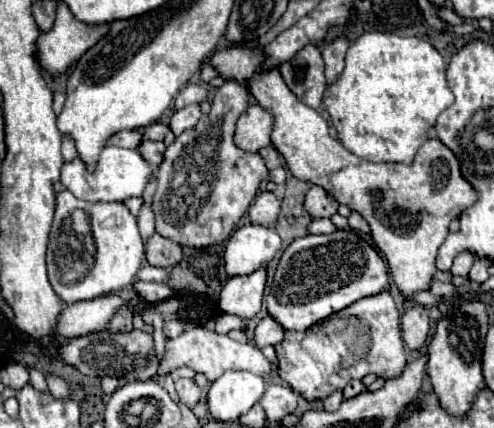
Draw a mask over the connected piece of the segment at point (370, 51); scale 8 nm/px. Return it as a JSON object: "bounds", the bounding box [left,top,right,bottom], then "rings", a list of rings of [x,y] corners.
{"bounds":[324,32,454,164],"rings":[[[364,32],[356,38],[346,54],[346,68],[324,92],[324,106],[332,118],[340,142],[354,154],[370,162],[404,162],[410,164],[416,150],[428,140],[428,128],[438,114],[454,102],[446,82],[446,64],[438,50],[424,38],[398,36],[394,32]]]}

